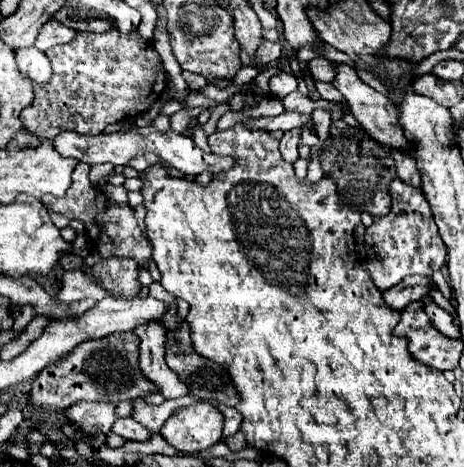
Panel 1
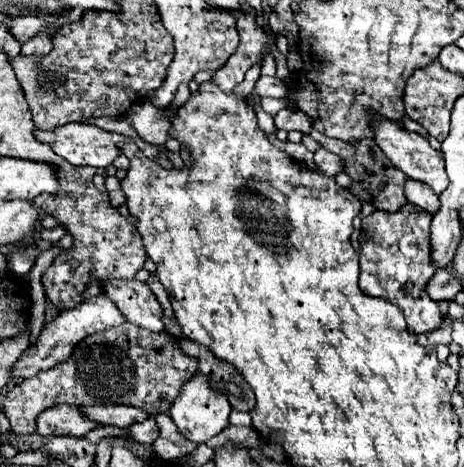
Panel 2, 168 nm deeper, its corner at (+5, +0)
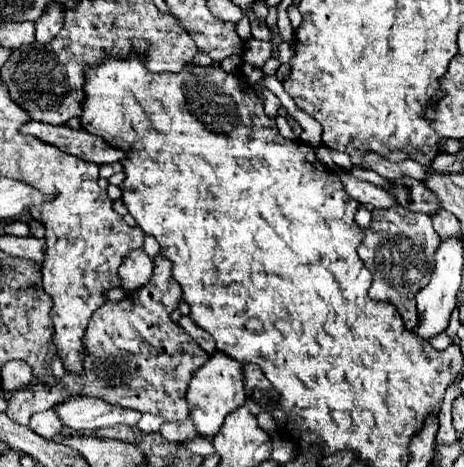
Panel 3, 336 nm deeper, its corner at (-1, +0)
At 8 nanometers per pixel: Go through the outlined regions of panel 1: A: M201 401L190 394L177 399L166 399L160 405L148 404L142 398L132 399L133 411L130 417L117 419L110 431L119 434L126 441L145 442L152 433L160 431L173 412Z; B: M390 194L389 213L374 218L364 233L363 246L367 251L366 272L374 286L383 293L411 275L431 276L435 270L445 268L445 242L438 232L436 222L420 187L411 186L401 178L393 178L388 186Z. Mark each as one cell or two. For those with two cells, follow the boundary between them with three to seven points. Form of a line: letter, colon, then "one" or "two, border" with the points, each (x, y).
A: two, border (129, 417), (138, 421), (151, 433)
B: one

